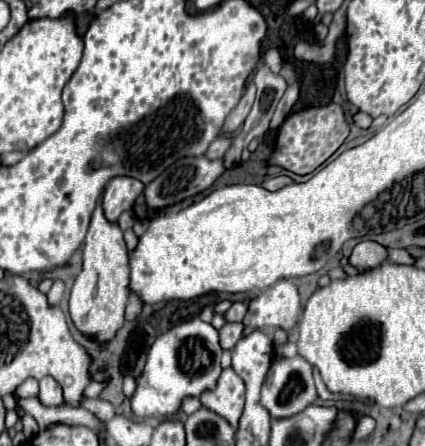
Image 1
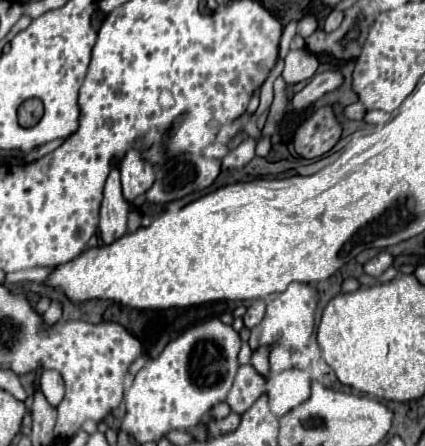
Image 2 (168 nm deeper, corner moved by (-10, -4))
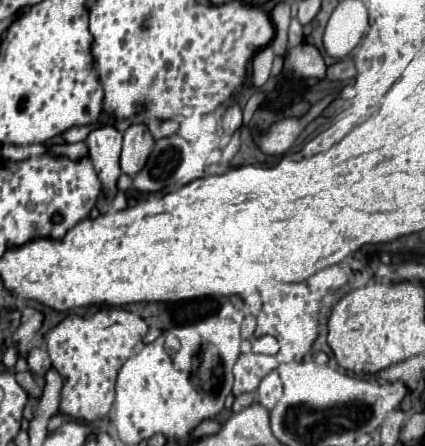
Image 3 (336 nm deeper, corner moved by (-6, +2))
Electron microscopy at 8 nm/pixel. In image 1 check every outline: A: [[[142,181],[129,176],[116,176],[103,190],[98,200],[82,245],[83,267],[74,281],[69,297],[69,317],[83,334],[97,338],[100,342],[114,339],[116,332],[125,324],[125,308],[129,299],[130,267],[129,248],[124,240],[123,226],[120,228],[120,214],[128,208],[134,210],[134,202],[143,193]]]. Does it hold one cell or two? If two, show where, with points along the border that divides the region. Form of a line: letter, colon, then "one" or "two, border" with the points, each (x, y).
A: two, border (102, 198), (104, 214), (112, 221), (119, 222)

